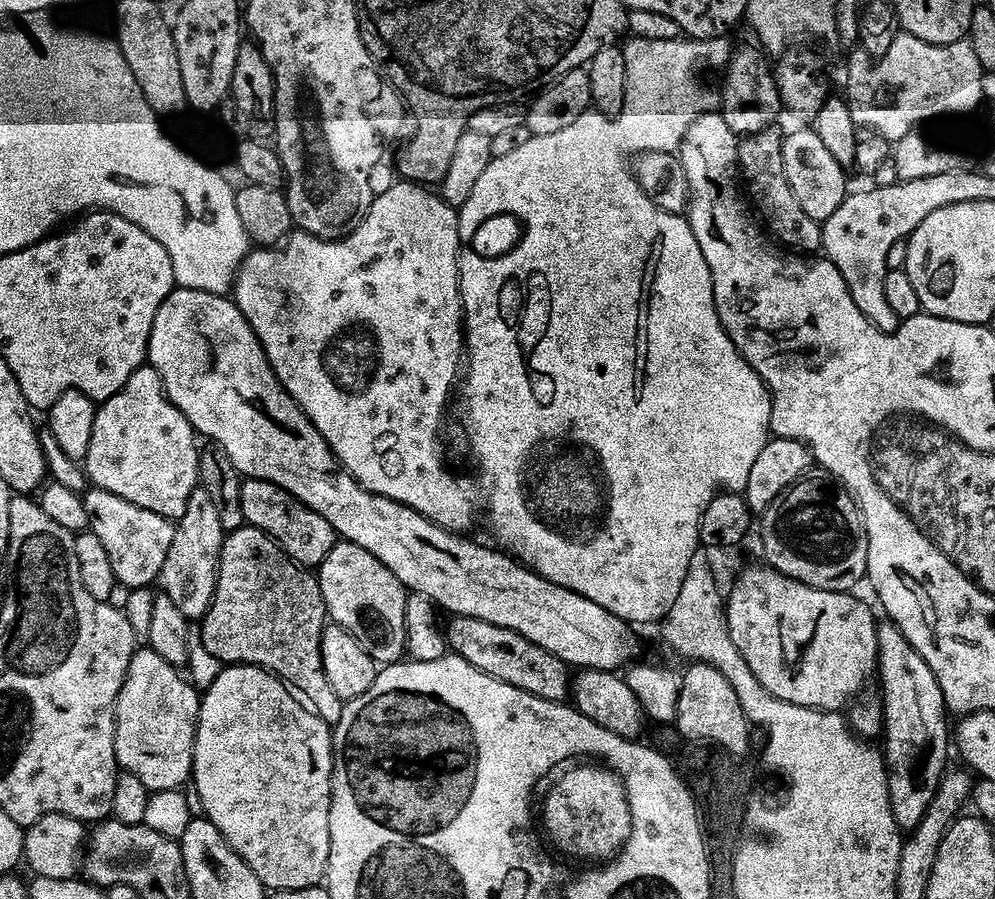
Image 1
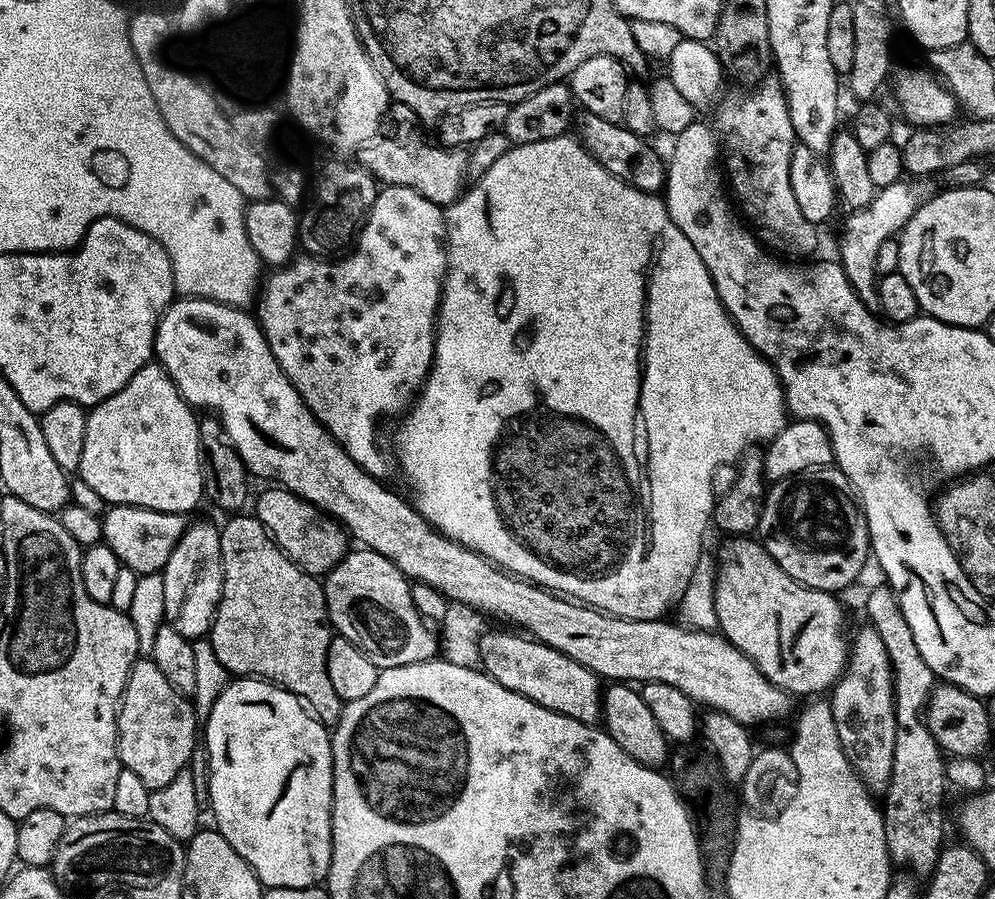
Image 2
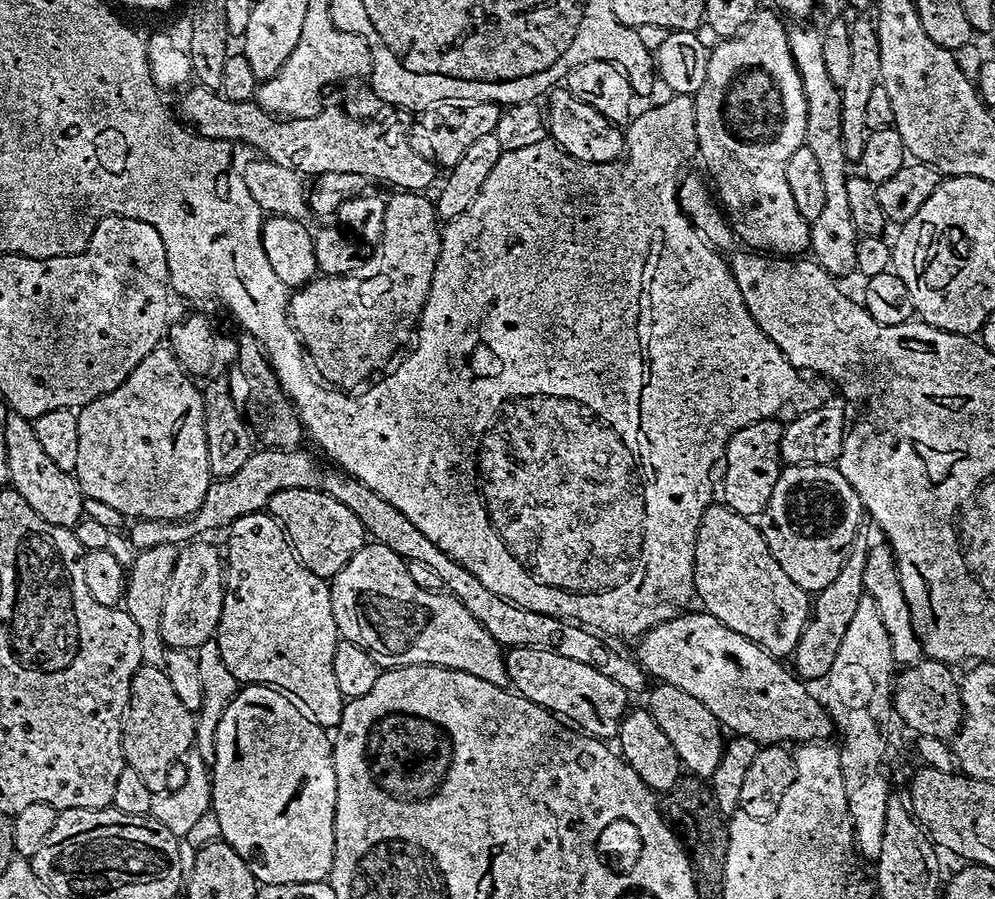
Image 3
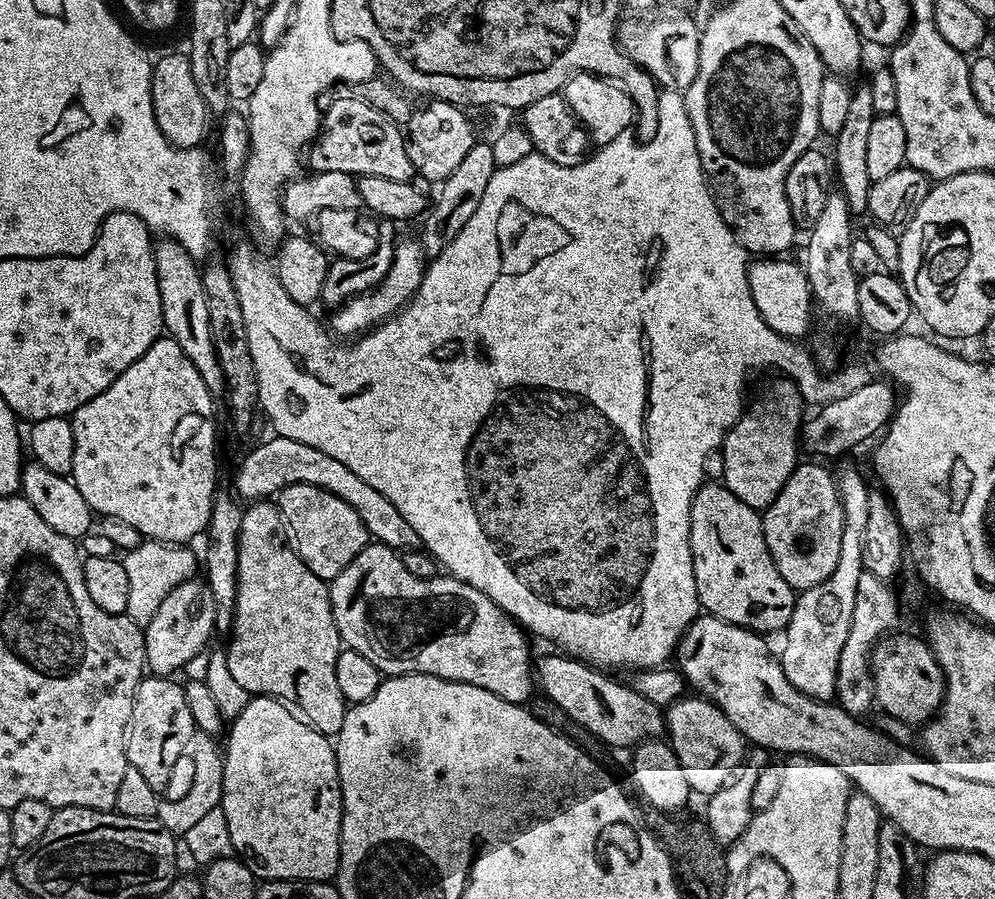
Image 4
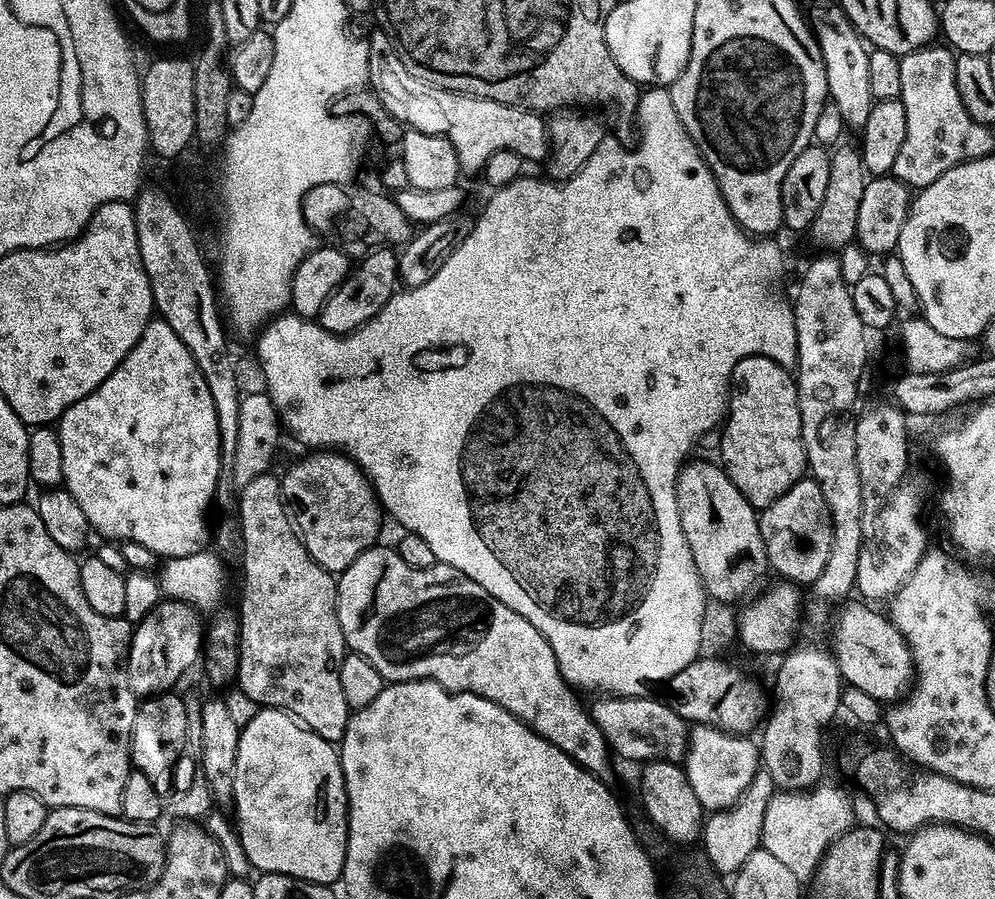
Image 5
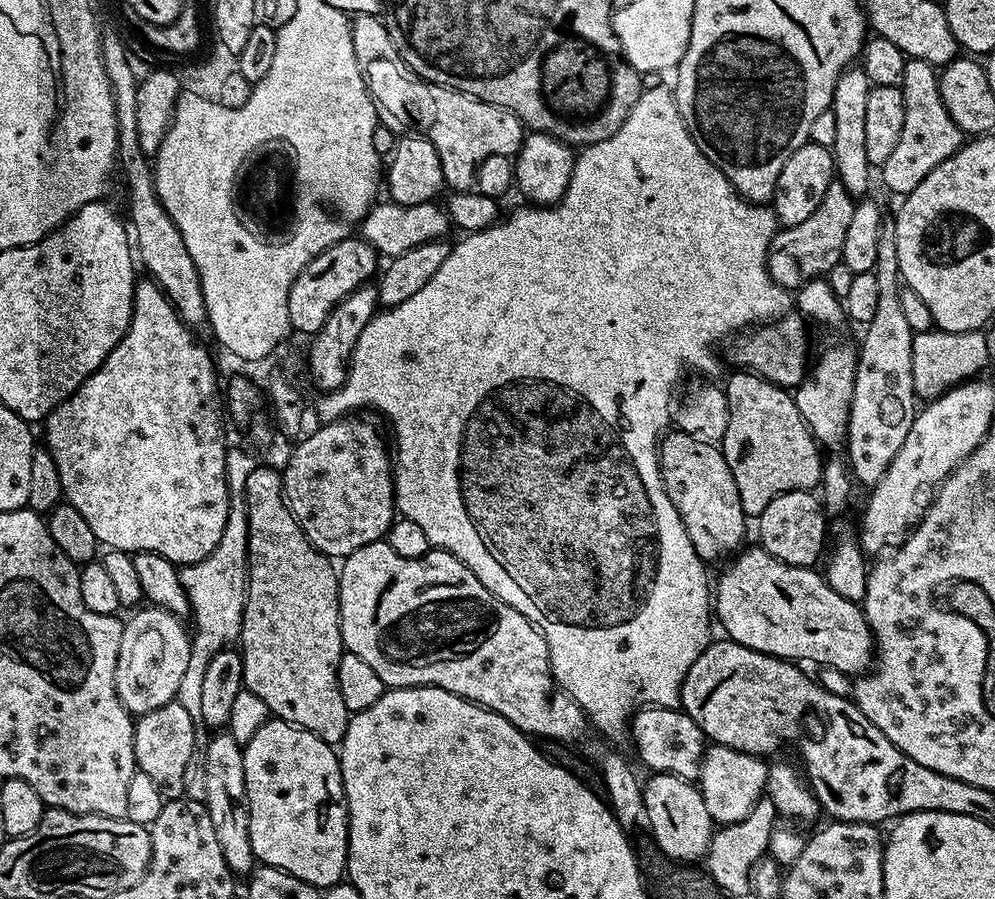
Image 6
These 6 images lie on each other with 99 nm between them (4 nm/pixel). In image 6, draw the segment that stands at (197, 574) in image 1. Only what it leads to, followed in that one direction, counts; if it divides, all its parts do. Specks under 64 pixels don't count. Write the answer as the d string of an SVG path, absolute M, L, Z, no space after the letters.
M155 606L141 607L129 616L132 617L127 617L122 634L122 646L118 650L116 689L124 709L131 712L133 717L139 718L145 712L158 710L158 706L166 706L172 700L177 699L176 691L183 686L184 675L187 674L188 667L193 667L194 661L191 658L190 632L188 628L186 630L180 625L183 624L181 617L176 616L173 612L168 612L165 608Z

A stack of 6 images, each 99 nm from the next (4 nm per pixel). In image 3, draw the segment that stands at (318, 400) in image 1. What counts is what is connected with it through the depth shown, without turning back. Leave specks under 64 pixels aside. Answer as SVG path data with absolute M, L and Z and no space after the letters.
M400 190L392 195L396 196L386 200L382 208L384 233L380 236L380 273L377 276L320 274L310 283L295 289L288 297L288 314L292 318L292 325L300 335L300 342L319 379L341 390L352 390L355 384L363 385L369 378L375 377L381 371L379 368L407 340L409 343L413 339L440 257L442 224L436 215L435 203L419 192Z

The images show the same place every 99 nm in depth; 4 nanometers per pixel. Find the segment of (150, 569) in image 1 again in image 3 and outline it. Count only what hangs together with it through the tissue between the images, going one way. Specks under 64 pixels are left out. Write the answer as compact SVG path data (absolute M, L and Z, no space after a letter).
M267 446L254 451L236 474L230 474L224 479L213 479L206 490L202 506L198 506L198 510L185 520L136 520L132 528L134 549L141 550L163 544L183 546L195 541L201 534L208 534L204 532L212 532L215 528L227 529L229 524L246 514L265 511L270 498L274 498L278 490L318 490L338 498L338 502L342 502L346 510L352 511L364 523L365 533L375 543L390 546L390 550L394 550L394 554L398 554L406 562L422 562L425 566L430 566L430 570L437 572L448 595L460 600L462 606L466 606L466 610L470 610L470 614L474 614L474 618L482 624L482 630L486 630L486 634L490 634L490 638L494 638L494 642L498 642L501 648L559 650L562 658L574 658L574 662L586 662L586 666L594 666L594 670L618 682L618 686L622 686L624 692L643 693L649 687L650 677L639 660L631 655L623 656L622 653L600 644L601 637L595 631L575 622L559 620L556 616L526 610L522 606L503 600L501 596L494 594L494 590L486 590L486 586L482 586L482 582L478 582L478 578L474 578L470 570L466 570L454 558L438 550L438 546L434 546L434 542L430 542L430 538L426 538L426 534L422 534L422 530L418 530L418 526L414 526L414 522L410 522L410 518L406 518L402 510L390 506L386 498L374 494L370 486L358 482L358 478L354 478L343 468L329 466L327 463L319 464L310 453L304 451Z

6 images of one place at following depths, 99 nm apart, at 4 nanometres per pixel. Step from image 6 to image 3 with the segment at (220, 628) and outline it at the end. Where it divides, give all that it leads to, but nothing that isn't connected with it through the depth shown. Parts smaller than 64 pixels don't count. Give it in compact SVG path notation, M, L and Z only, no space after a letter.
M174 544L141 549L133 564L129 565L126 578L123 607L139 628L142 638L142 661L155 668L164 667L167 645L160 637L160 616L165 602L166 590L169 586L169 576L173 572L174 562L177 561L179 547Z

